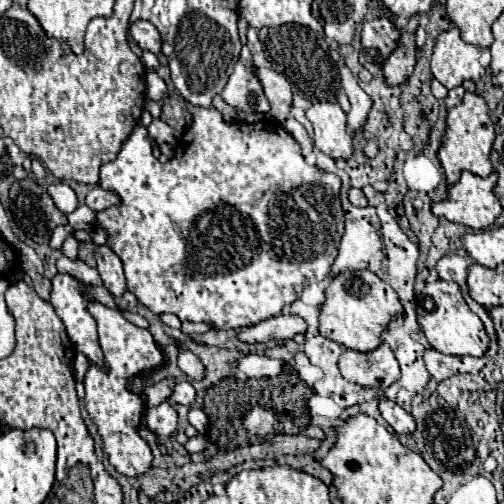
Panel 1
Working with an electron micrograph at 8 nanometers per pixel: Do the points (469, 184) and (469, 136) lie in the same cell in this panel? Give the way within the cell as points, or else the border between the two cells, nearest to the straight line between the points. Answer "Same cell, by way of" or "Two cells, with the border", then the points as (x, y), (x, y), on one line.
Two cells, with the border (450, 185), (455, 185), (460, 180), (461, 174), (464, 171), (469, 171), (471, 174), (481, 178), (487, 178), (494, 171)

